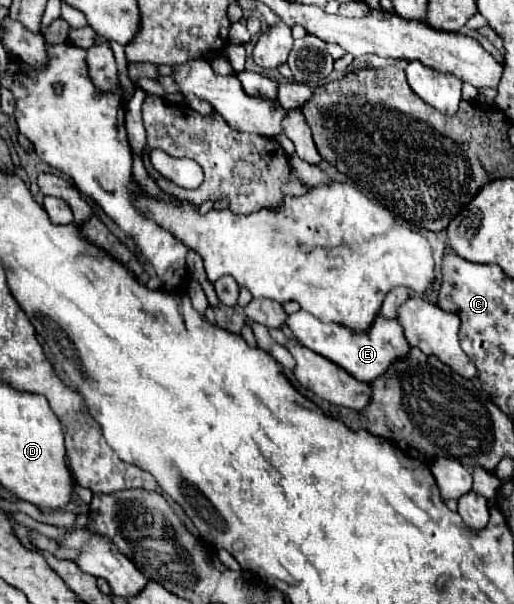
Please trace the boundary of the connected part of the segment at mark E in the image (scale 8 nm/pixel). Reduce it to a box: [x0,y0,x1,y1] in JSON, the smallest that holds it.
[286,309,410,383]

